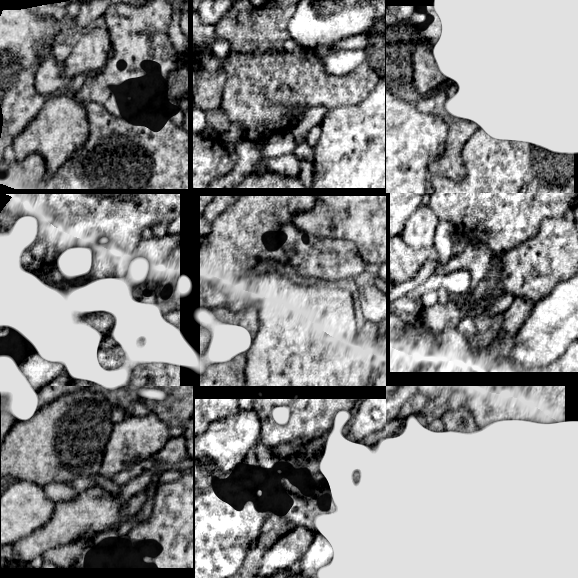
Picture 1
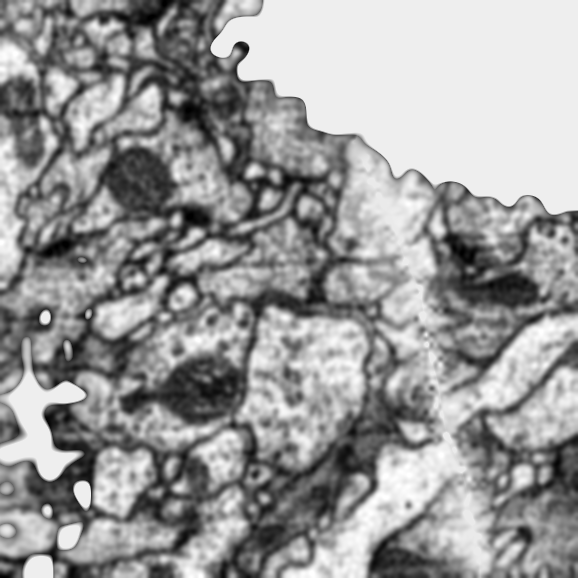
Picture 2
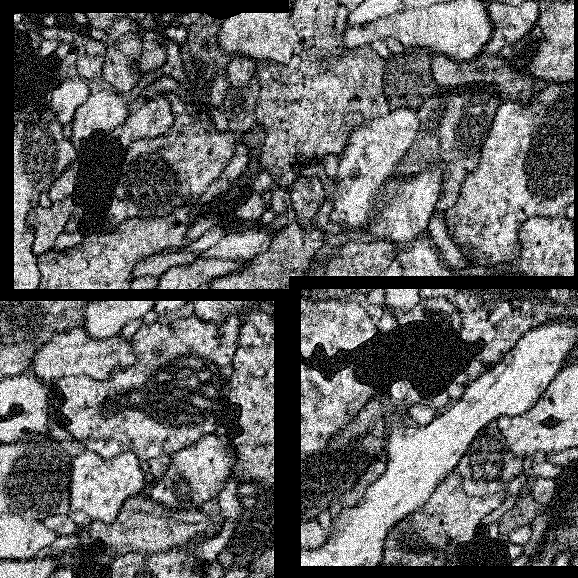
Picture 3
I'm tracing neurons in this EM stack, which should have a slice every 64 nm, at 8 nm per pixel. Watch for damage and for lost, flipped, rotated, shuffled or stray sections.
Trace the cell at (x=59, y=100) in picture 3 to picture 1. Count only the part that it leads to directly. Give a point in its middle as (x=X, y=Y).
(x=48, y=80)

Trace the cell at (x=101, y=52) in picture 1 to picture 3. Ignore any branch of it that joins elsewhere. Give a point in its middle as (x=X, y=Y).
(x=103, y=112)

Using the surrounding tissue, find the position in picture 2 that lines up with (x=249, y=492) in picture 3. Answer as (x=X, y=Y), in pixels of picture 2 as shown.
(x=267, y=491)

